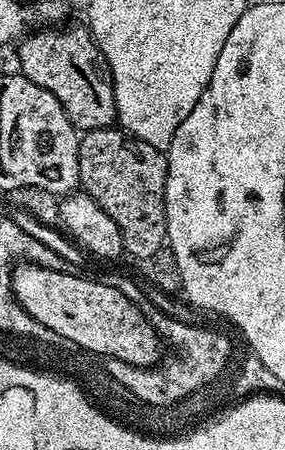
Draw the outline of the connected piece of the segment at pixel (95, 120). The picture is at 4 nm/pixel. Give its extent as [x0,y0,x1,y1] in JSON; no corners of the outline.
[18,27,116,133]

